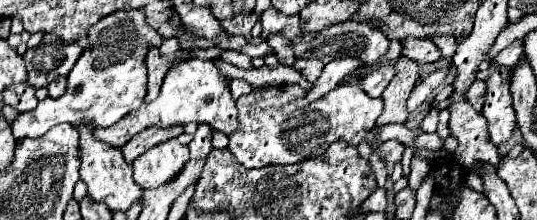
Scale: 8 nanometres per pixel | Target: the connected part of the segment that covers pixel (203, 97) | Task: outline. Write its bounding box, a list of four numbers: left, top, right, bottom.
[94,59,237,147]

